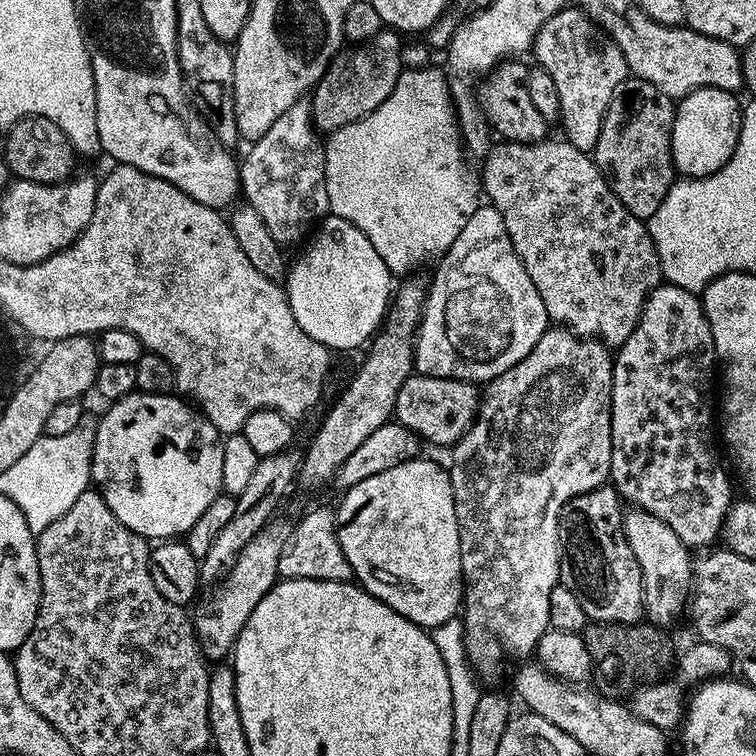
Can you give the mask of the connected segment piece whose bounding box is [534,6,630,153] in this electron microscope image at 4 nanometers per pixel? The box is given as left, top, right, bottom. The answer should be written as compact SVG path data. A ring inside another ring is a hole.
M565 6L538 30L534 53L535 63L554 78L560 103L559 127L564 127L563 139L569 140L578 150L591 153L598 142L602 122L614 90L629 79L628 63L603 28L575 6Z

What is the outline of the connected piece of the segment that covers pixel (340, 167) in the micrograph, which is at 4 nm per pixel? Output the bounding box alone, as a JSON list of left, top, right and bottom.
[324,68,482,278]

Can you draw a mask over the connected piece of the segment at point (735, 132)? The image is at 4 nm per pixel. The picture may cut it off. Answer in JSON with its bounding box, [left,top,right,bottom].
[672,88,742,177]

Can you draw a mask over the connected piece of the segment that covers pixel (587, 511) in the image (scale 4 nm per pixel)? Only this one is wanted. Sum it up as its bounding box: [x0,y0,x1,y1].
[558,486,644,624]

